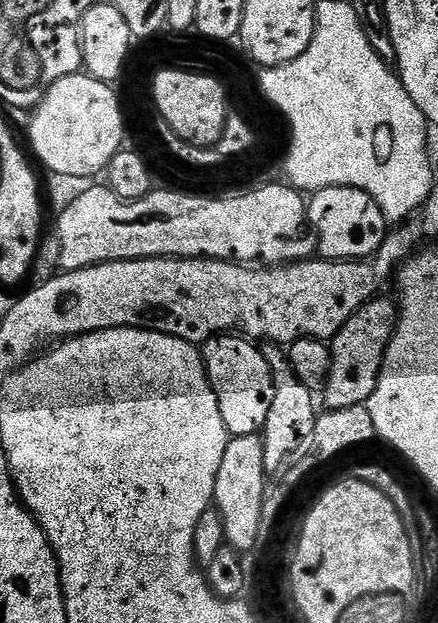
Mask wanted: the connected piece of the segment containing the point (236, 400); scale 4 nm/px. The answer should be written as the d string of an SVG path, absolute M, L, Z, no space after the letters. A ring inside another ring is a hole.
M224 334L212 336L202 345L201 351L207 377L211 379L211 385L217 394L217 406L221 406L221 418L225 418L228 437L254 436L262 433L265 418L269 418L269 406L273 402L273 378L260 345L239 334Z

